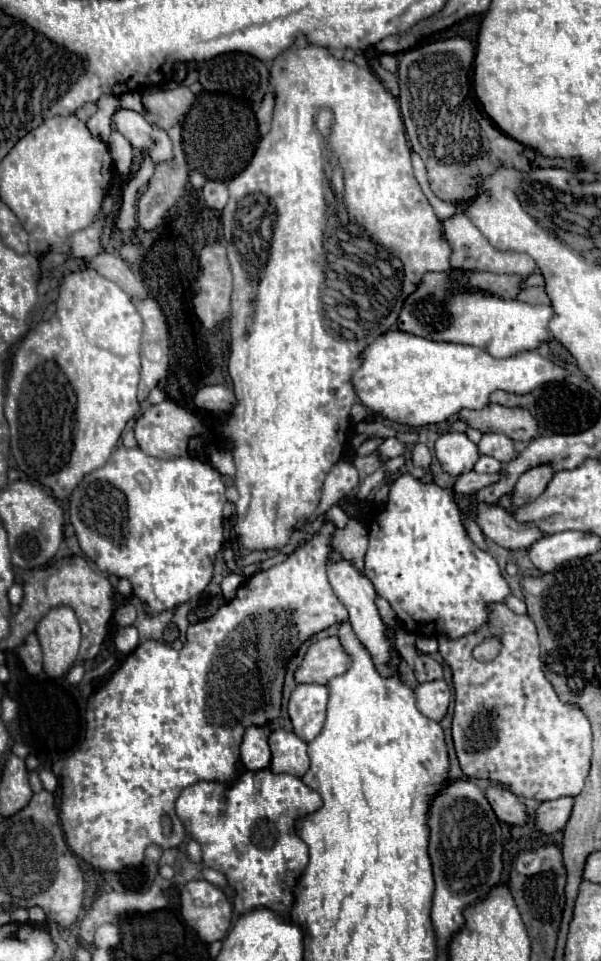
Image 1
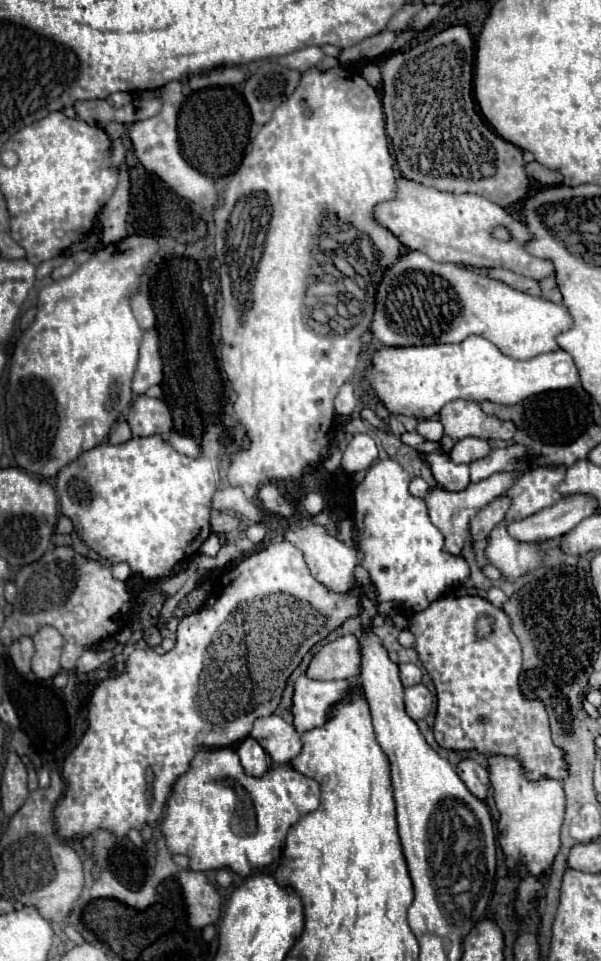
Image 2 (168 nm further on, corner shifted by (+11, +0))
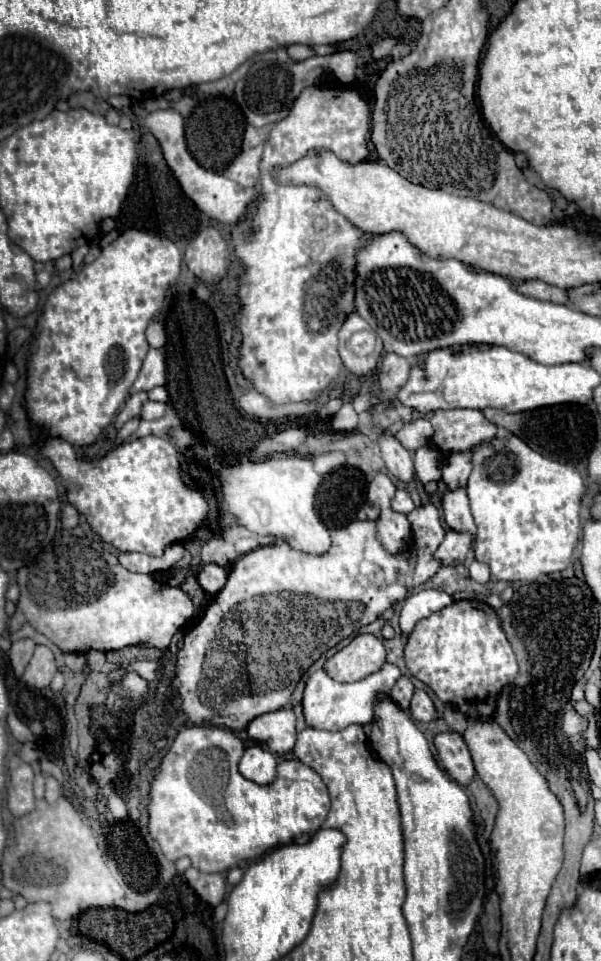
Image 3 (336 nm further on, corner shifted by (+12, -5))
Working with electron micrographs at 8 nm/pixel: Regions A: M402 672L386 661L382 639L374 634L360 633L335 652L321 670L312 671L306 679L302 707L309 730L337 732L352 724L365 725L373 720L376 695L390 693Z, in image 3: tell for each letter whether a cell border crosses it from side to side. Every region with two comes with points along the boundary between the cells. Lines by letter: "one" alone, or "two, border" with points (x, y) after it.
A: two, border (385, 660), (377, 671), (350, 682), (332, 679), (322, 668)

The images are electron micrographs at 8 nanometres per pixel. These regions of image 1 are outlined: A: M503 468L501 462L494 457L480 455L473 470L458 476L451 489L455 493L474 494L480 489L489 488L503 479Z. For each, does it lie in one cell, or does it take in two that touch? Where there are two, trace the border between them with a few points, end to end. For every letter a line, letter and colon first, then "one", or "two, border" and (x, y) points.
A: two, border (502, 469), (497, 472), (483, 473), (473, 470)

